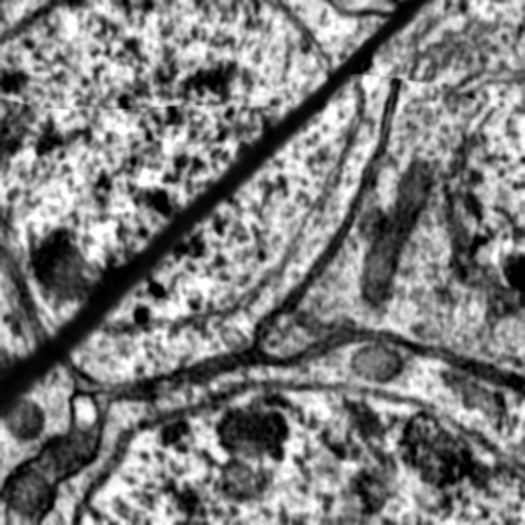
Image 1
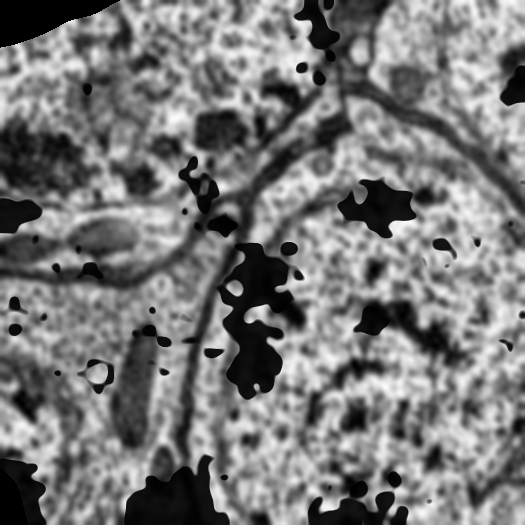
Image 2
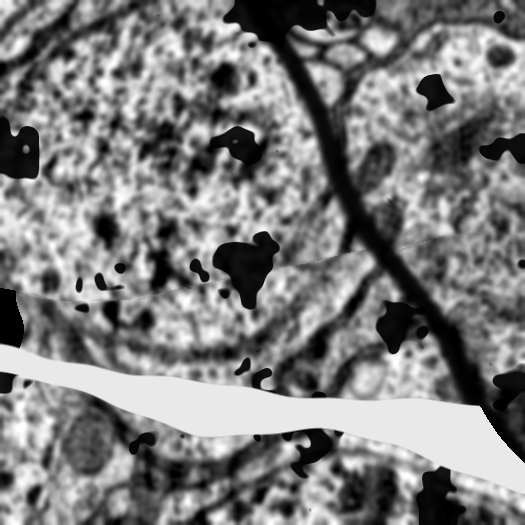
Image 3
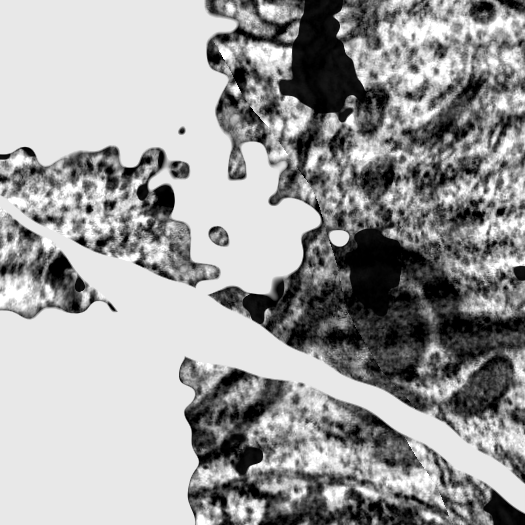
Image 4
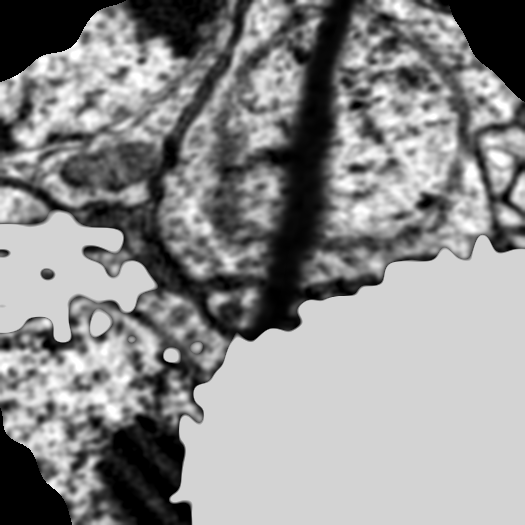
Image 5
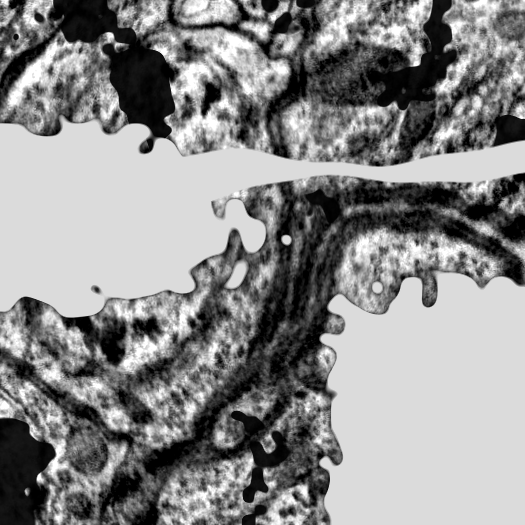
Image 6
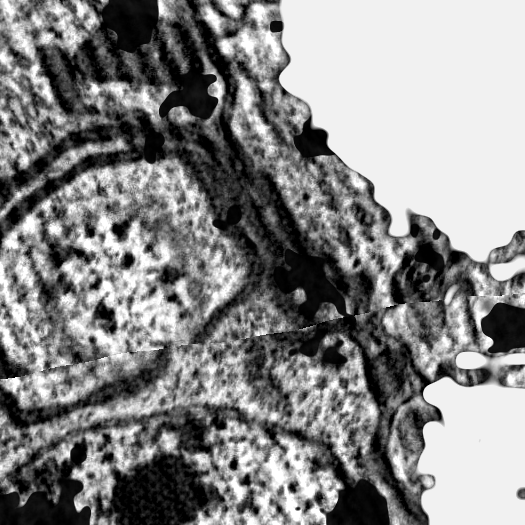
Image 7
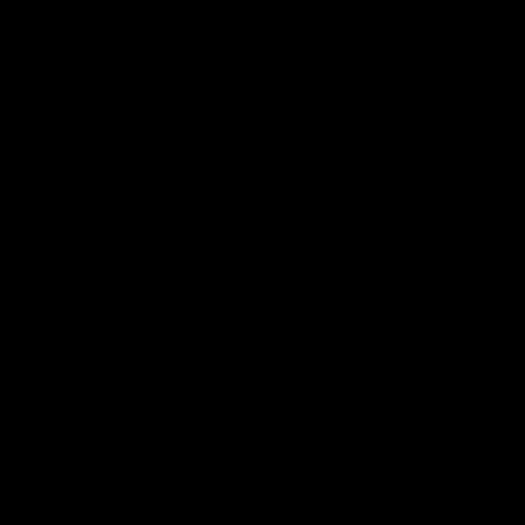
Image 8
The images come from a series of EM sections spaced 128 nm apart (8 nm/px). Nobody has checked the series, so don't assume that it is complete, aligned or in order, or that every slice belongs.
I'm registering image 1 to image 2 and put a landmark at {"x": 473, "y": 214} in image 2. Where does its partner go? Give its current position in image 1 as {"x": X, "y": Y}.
{"x": 66, "y": 265}

